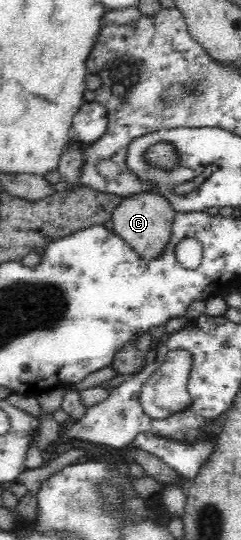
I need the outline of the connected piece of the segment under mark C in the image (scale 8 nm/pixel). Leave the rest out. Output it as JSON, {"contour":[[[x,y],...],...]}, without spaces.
{"contour":[[[141,191],[132,198],[124,200],[112,211],[110,228],[123,238],[126,245],[130,246],[139,257],[145,260],[154,260],[163,255],[165,247],[170,243],[172,223],[175,210],[171,204],[157,192]]]}

